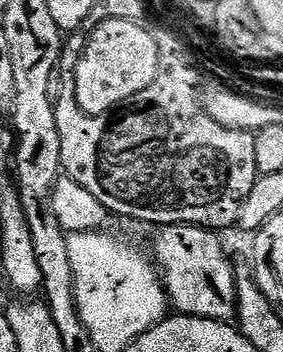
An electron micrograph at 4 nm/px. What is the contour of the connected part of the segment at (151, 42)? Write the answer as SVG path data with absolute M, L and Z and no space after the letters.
M106 19L100 21L85 48L82 47L76 64L76 102L89 116L104 116L124 105L135 94L150 86L158 68L158 46L155 34L143 28L138 21L127 19Z

